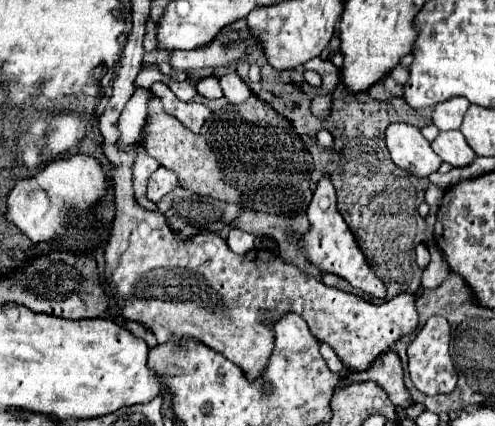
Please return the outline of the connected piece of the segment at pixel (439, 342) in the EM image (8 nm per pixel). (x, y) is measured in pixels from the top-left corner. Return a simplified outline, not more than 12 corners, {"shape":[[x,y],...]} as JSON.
{"shape":[[430,317],[408,347],[412,383],[424,395],[458,381],[444,317]]}

